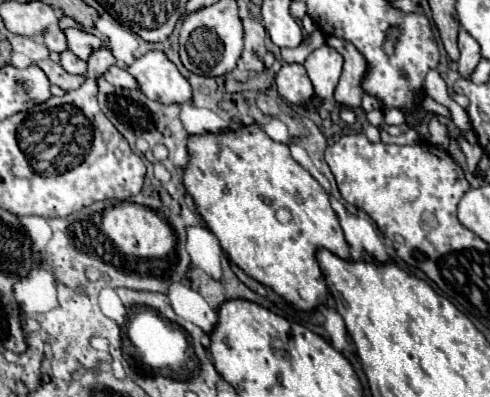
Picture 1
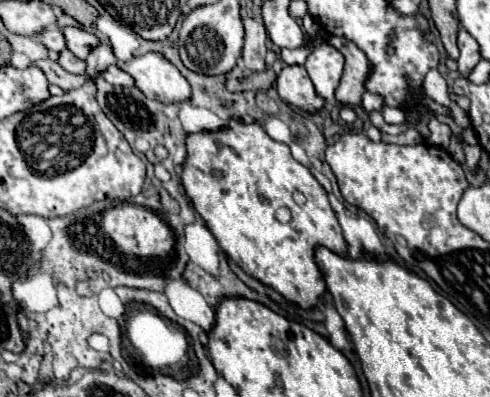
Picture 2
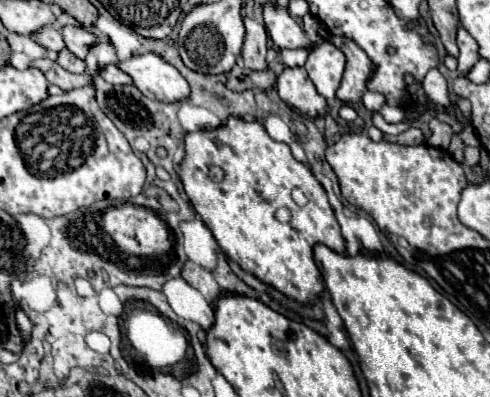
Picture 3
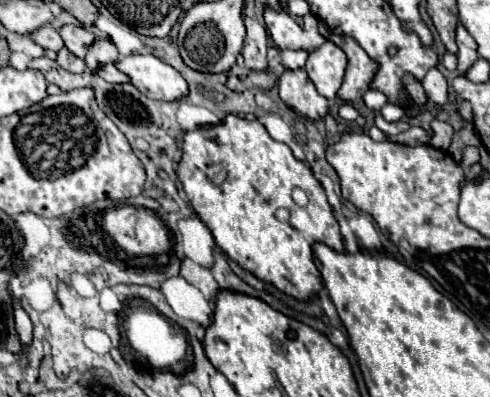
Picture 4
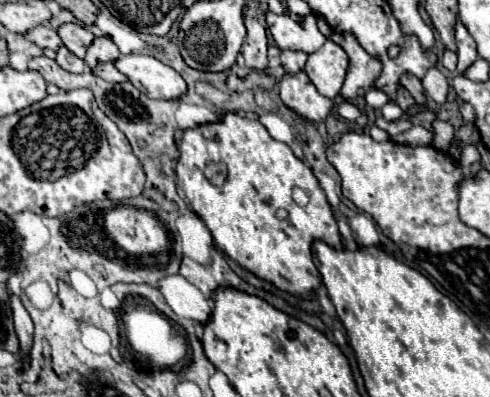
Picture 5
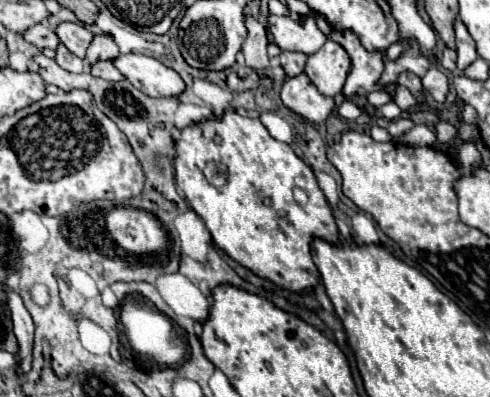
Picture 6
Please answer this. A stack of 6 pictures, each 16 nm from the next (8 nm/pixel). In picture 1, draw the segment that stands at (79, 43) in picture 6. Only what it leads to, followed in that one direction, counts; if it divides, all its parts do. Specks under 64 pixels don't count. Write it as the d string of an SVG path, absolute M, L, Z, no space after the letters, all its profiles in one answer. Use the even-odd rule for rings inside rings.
M68 28L68 30L64 30L64 34L66 34L66 38L68 38L70 50L72 50L78 58L82 58L82 60L88 60L88 56L90 56L96 48L102 48L102 46L104 46L104 42L102 42L98 36L90 34L90 32L84 32L84 30L78 30L78 28Z

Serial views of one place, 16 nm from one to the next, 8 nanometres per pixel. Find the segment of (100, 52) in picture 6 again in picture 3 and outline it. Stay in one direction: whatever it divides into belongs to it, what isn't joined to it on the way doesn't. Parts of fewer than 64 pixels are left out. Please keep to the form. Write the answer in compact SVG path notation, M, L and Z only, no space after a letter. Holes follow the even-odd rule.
M98 42L96 46L90 48L86 64L88 64L88 74L90 76L96 76L100 72L100 68L106 68L108 64L118 64L114 46L110 42Z

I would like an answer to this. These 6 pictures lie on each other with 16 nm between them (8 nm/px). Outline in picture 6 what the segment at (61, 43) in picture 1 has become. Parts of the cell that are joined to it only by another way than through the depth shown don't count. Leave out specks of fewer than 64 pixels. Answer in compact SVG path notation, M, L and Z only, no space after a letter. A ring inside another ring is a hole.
M38 24L36 28L30 28L28 32L24 32L24 38L32 44L36 44L38 48L50 48L56 50L60 46L60 38L56 36L56 32L48 26L48 24Z

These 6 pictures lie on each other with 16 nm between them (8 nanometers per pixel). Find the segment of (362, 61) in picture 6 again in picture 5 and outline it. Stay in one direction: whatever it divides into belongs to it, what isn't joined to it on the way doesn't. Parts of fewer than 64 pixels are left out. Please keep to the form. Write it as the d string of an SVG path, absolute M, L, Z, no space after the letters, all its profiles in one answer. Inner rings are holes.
M332 34L332 40L344 48L350 60L348 76L340 88L340 96L350 102L364 96L368 90L374 90L374 80L380 74L378 58L370 56L350 34Z

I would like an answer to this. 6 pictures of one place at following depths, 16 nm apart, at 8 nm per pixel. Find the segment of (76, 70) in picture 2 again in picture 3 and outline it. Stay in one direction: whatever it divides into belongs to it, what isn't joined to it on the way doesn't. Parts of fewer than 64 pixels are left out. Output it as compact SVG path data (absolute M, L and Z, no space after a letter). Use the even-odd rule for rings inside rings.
M66 48L58 54L58 64L60 64L64 70L72 72L72 74L84 74L84 72L86 72L86 62L80 60L80 58L76 58L76 56L74 56L70 50L66 50Z

